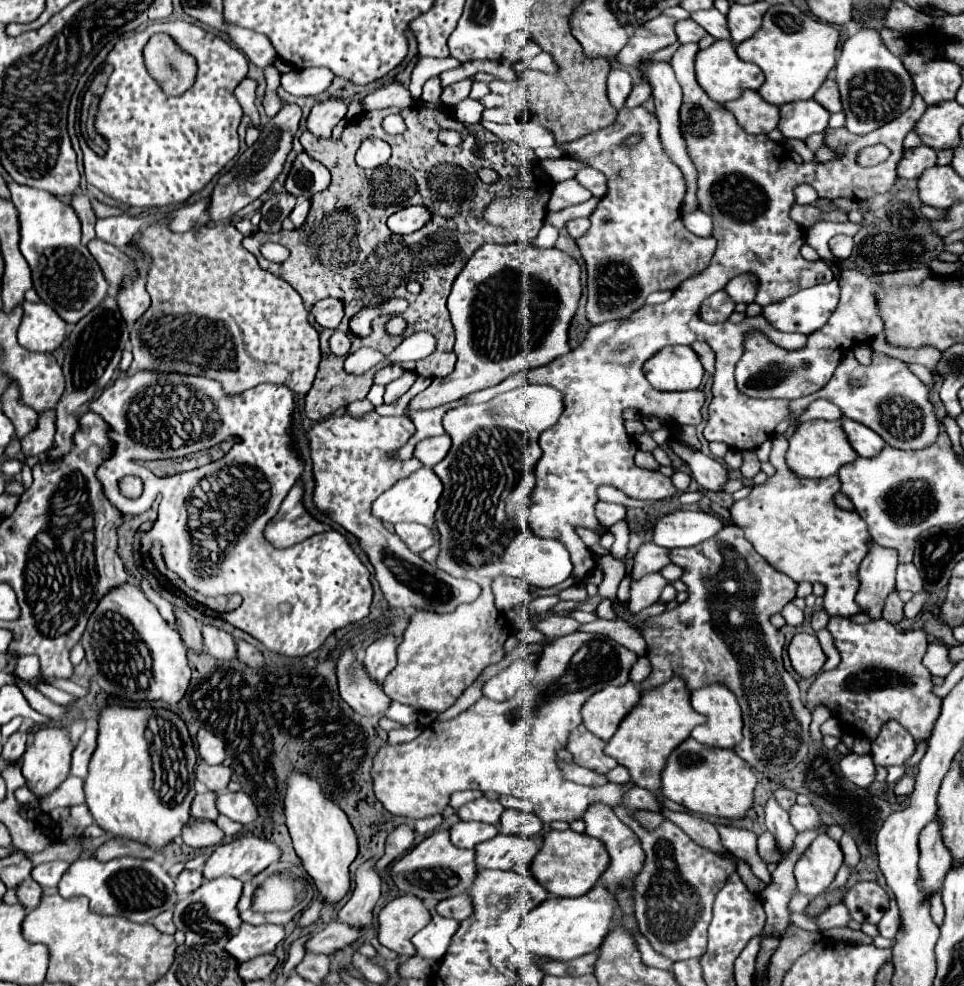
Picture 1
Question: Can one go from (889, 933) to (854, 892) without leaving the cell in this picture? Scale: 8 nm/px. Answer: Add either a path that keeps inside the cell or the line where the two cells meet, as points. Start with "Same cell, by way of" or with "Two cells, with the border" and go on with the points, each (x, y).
Two cells, with the border (877, 925), (882, 920), (882, 917), (885, 915), (885, 912), (889, 909), (890, 901), (893, 898)

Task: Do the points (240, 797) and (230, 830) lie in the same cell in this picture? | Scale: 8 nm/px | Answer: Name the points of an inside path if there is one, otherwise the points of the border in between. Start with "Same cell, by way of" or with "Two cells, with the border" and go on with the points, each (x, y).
Two cells, with the border (219, 814), (229, 817), (230, 819), (232, 819), (232, 821), (236, 821), (236, 823), (241, 823), (244, 827)

